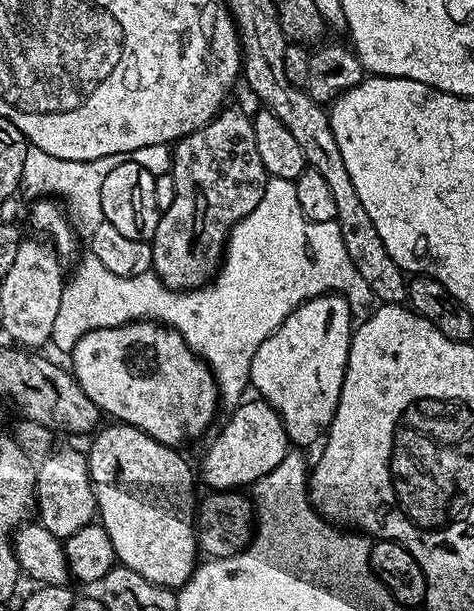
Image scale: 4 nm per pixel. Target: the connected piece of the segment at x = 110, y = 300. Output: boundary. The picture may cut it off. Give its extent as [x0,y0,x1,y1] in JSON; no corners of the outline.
[52,177,375,407]

